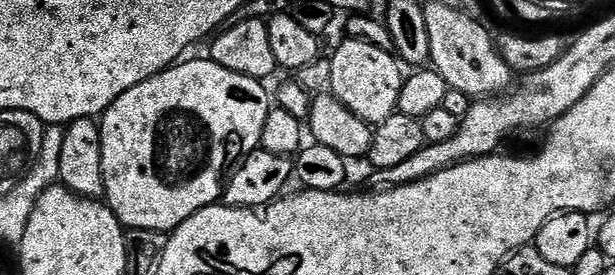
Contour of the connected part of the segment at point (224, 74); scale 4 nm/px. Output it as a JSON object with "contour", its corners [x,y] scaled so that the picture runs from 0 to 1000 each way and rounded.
{"contour":[[[296,215],[207,327],[163,425],[169,724],[205,833],[280,847],[327,756],[354,738],[385,600],[420,549],[428,444],[434,444],[441,389],[441,335],[437,349],[433,309],[407,276],[382,269],[382,255],[363,255],[343,215],[307,215]]]}

